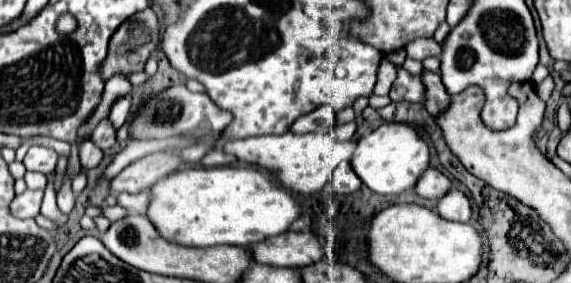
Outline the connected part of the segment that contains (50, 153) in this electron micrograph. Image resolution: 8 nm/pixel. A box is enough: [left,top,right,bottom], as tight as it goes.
[23,147,57,173]

